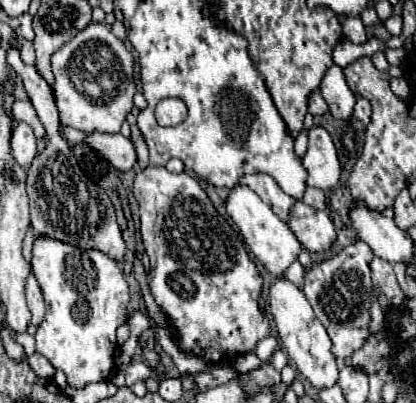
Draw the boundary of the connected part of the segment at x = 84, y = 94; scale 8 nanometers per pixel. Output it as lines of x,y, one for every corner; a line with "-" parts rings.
91,23
83,31
79,31
69,43
65,43
59,51
55,51
55,55
51,55
51,69
55,75
51,89
55,95
55,105
59,111
61,125
69,125
85,133
121,131
127,113
133,109
133,95
137,87
133,77
133,57
125,49
123,41
111,33
111,27
107,23

